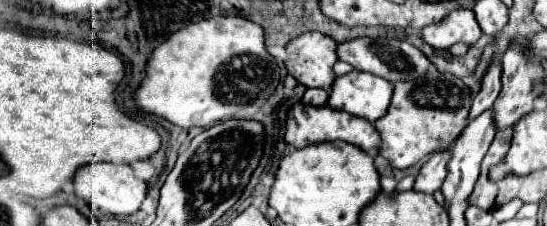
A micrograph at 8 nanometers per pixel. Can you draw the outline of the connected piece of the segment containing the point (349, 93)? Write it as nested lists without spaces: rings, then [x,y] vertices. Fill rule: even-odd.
[[[350,71],[334,79],[334,87],[330,89],[328,97],[328,107],[364,117],[370,123],[374,123],[386,113],[390,97],[392,97],[390,81],[378,79],[376,75],[364,71]]]

